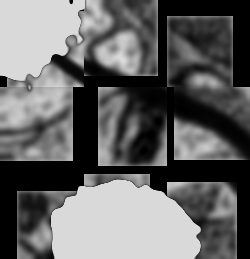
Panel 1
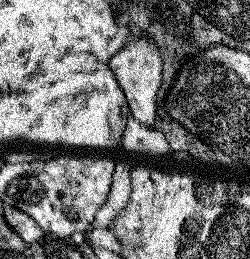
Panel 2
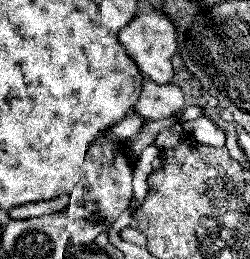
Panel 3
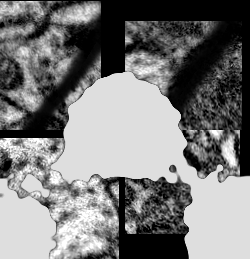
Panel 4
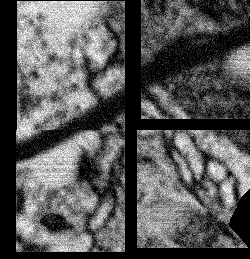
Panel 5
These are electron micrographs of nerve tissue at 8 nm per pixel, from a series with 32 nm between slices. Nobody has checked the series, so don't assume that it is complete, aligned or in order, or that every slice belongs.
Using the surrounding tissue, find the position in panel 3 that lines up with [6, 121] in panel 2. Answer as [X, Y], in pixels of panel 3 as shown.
[17, 127]

